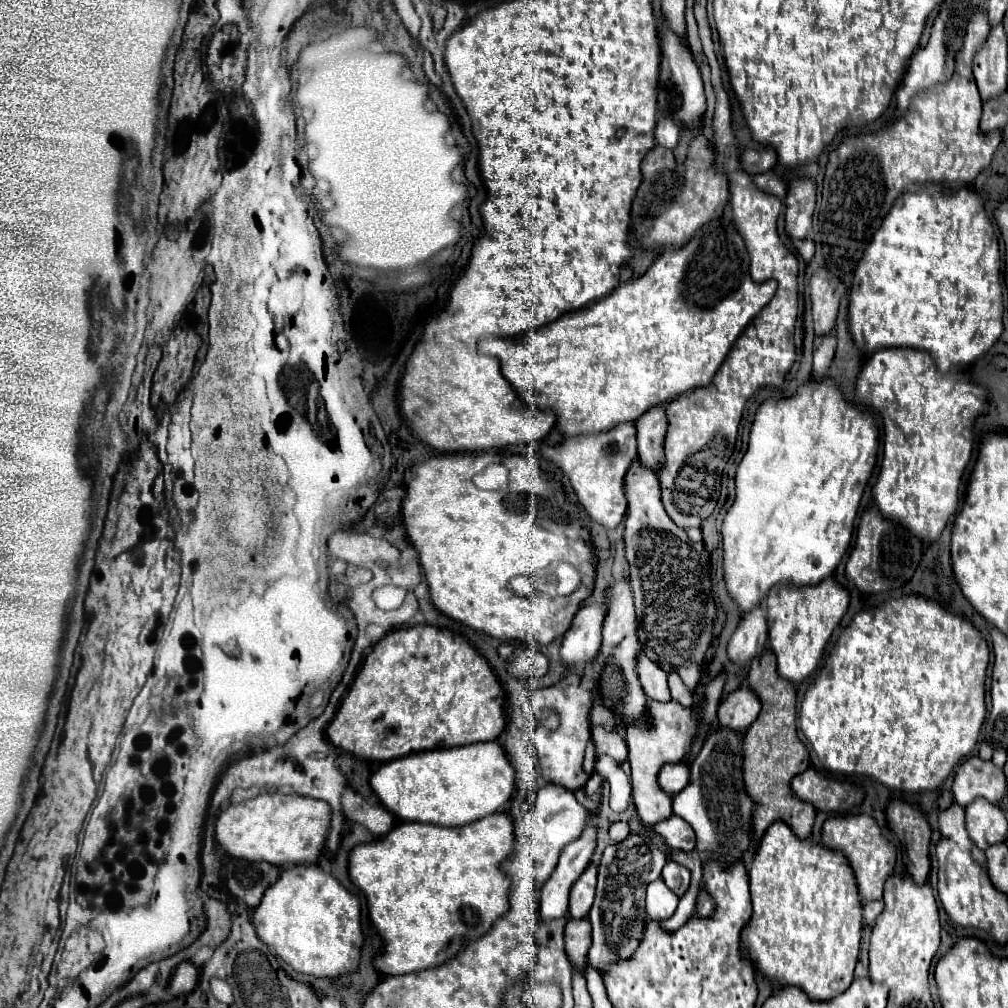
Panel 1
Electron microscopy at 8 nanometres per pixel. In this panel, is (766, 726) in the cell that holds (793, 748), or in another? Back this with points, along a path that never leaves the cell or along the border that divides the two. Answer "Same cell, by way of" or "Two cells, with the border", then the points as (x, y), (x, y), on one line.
Same cell, by way of (786, 730)

